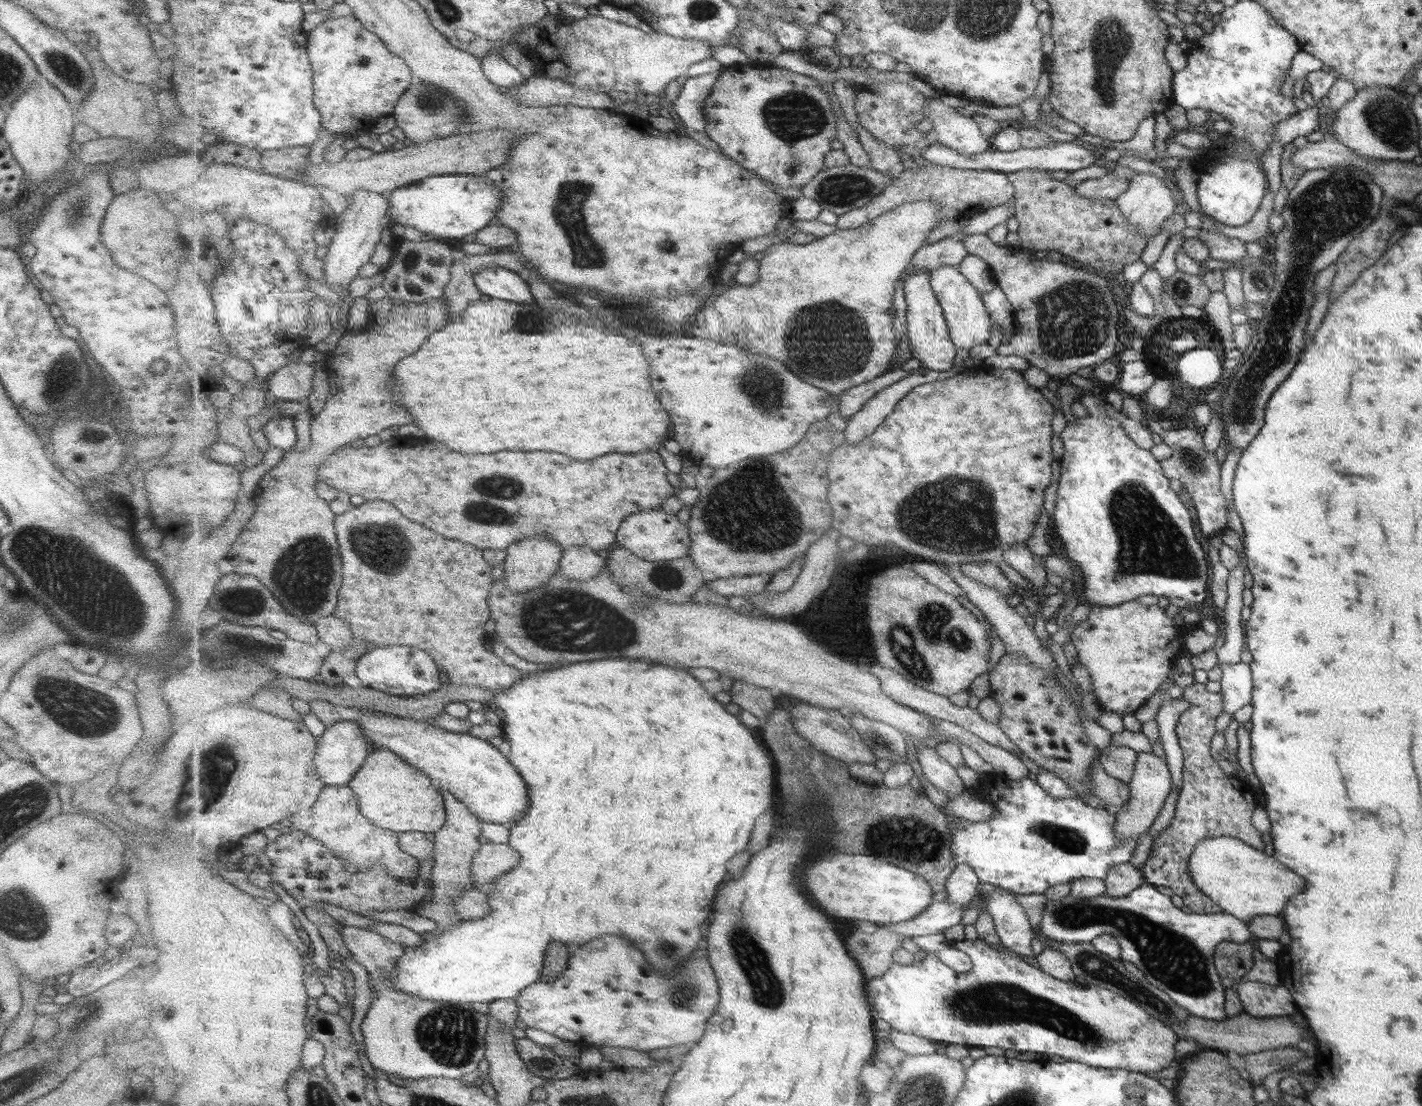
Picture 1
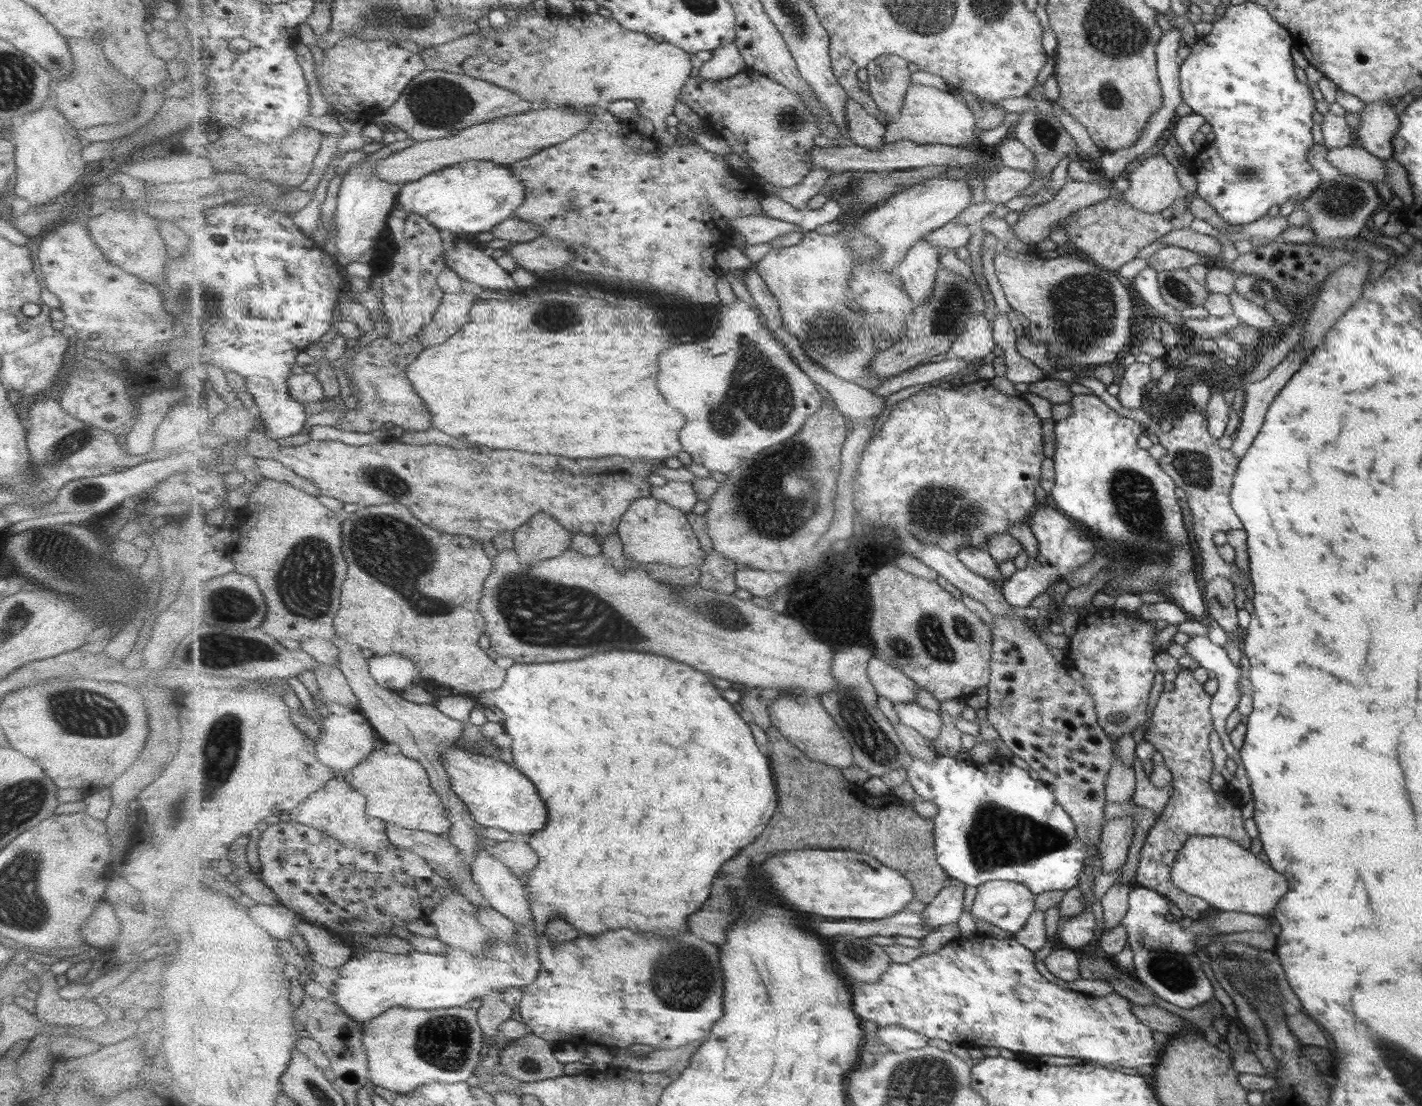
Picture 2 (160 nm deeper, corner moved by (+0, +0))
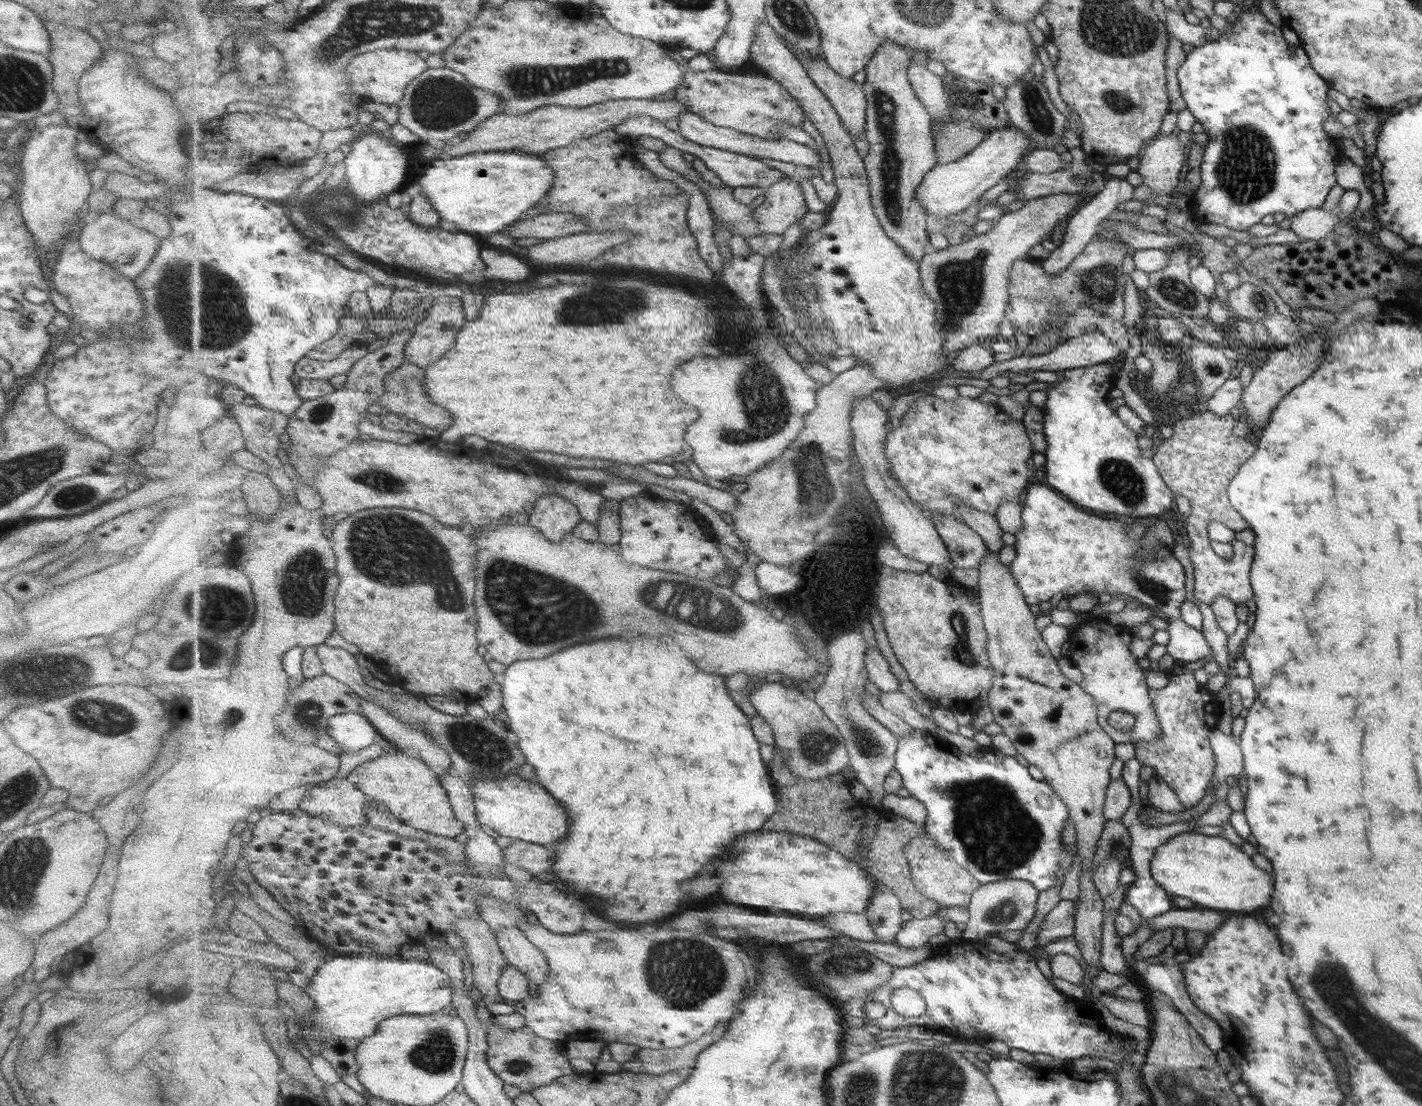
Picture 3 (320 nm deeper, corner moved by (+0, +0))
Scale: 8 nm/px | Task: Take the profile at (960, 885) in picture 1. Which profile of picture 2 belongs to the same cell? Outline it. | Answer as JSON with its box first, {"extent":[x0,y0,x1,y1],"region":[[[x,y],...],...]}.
{"extent":[922,878,965,931],"region":[[[953,878],[933,902],[926,905],[922,915],[928,928],[933,931],[939,926],[957,924],[959,918],[963,916],[963,908],[965,908],[965,884]]]}

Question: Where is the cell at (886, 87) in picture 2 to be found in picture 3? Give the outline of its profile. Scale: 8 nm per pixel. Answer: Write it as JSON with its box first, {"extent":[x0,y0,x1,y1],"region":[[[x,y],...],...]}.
{"extent":[864,41,938,264],"region":[[[885,41],[866,66],[864,89],[868,100],[865,135],[869,142],[864,163],[870,178],[875,214],[883,228],[919,264],[931,250],[928,210],[919,200],[918,190],[925,177],[938,165],[933,141],[933,118],[928,106],[918,97],[910,79],[912,63],[907,48]]]}

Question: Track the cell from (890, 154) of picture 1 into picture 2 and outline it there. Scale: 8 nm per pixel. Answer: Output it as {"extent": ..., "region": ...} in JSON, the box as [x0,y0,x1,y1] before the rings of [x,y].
{"extent":[845,96,886,149],"region":[[[849,96],[845,110],[848,116],[848,132],[854,145],[872,149],[885,146],[883,137],[886,125],[882,119],[867,112],[862,104]]]}

